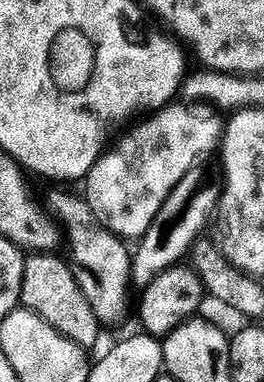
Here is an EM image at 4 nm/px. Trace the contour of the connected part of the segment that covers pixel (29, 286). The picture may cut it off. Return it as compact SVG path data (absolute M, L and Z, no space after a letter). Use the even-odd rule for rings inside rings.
M32 254L25 259L20 299L23 307L54 326L58 334L62 334L80 348L92 350L100 340L102 325L86 294L82 294L67 259L60 257L59 260L58 257L56 254Z

